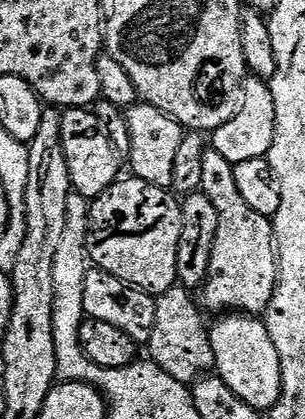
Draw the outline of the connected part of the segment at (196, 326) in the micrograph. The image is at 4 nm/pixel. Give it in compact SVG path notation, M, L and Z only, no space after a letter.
M175 287L157 294L156 323L152 327L148 342L149 360L185 386L214 369L214 352L208 321L202 318L201 312L203 313L203 310L195 294L185 287Z

